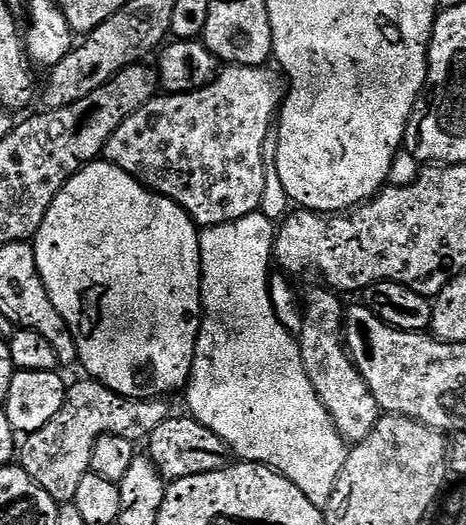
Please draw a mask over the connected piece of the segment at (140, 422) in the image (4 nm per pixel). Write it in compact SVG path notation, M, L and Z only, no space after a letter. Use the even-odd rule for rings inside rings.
M85 381L78 382L75 386L73 383L67 389L64 408L60 408L60 412L56 412L56 416L52 416L52 420L48 420L48 424L44 424L44 428L25 435L20 446L22 469L26 470L28 476L32 476L32 480L36 484L40 484L40 488L44 488L44 492L48 492L48 496L52 496L52 500L59 504L73 503L76 492L80 488L80 480L84 480L84 476L90 473L92 450L96 448L98 438L111 434L112 436L124 436L138 444L141 443L141 438L142 441L149 439L150 434L156 432L156 428L160 428L160 424L164 424L164 420L168 420L172 416L169 401L126 398L122 394L117 394L115 390L110 390L102 382Z

